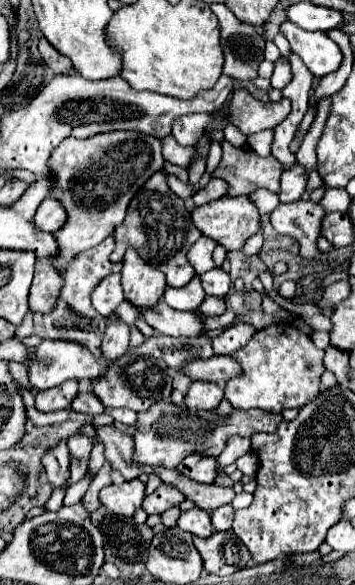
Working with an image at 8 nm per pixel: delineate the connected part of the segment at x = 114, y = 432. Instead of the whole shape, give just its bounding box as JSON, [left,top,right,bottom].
[95,426,153,480]

